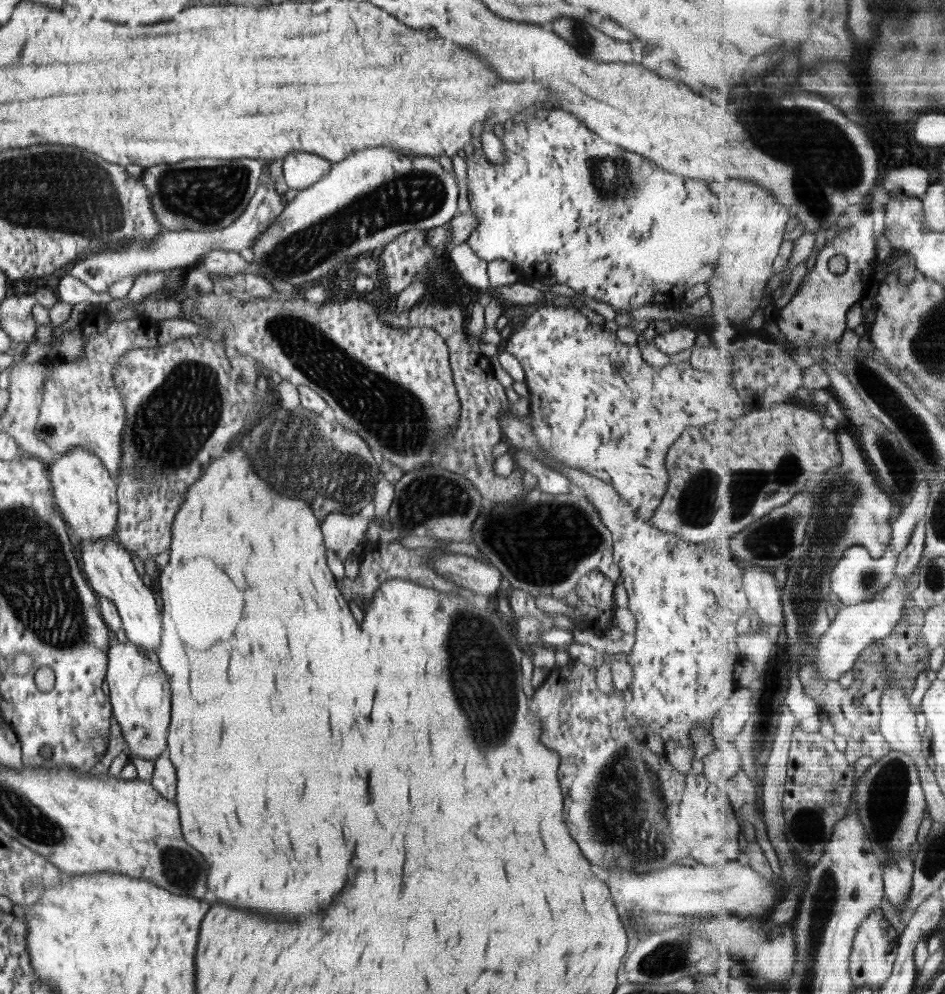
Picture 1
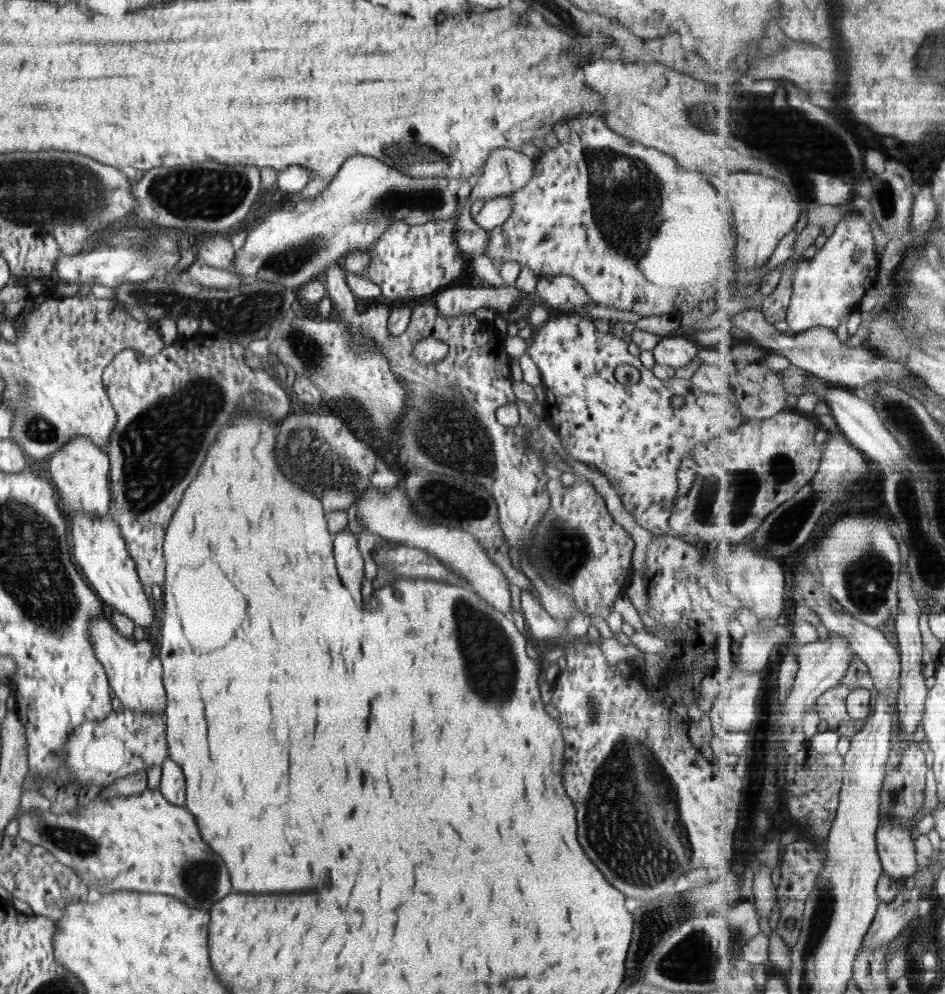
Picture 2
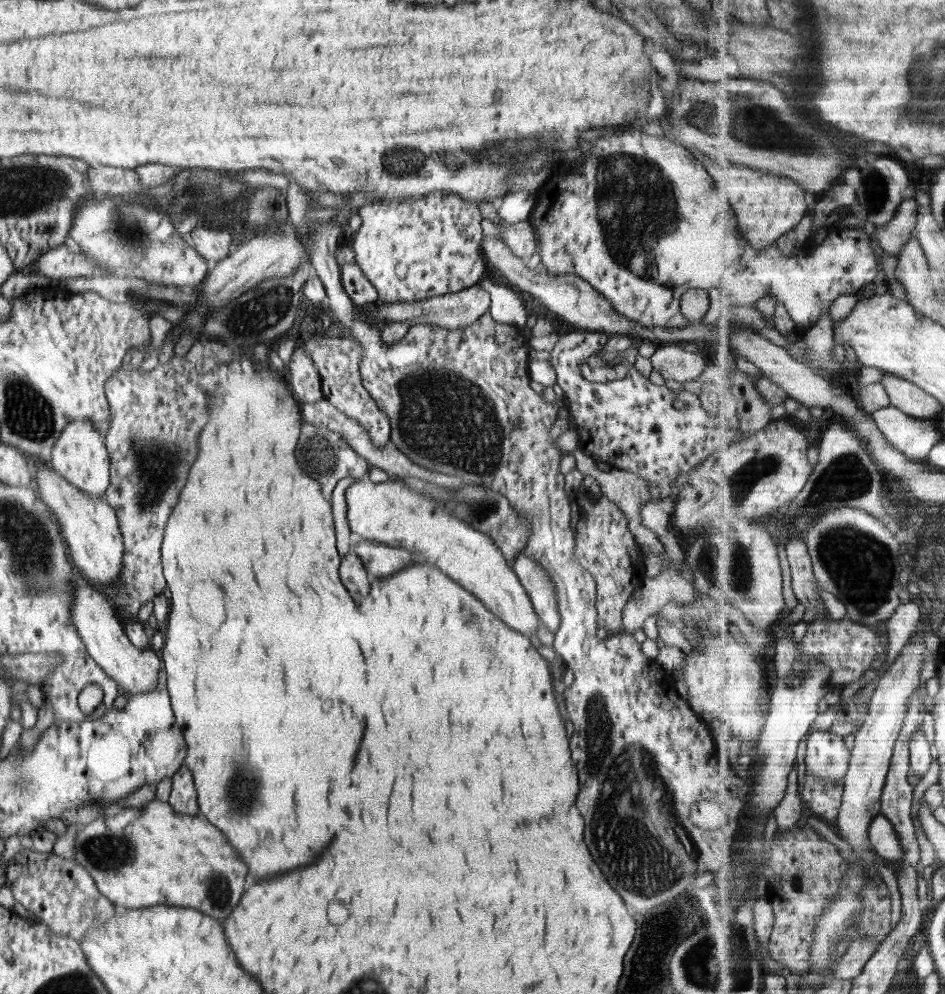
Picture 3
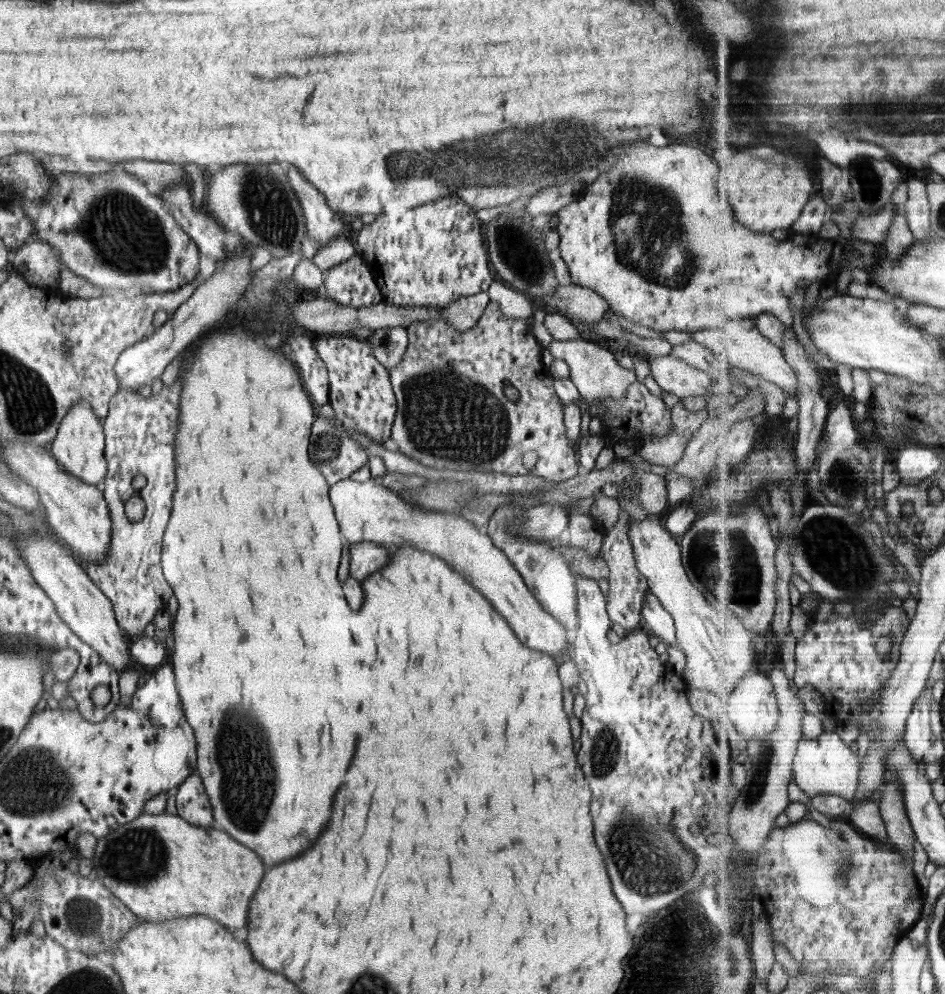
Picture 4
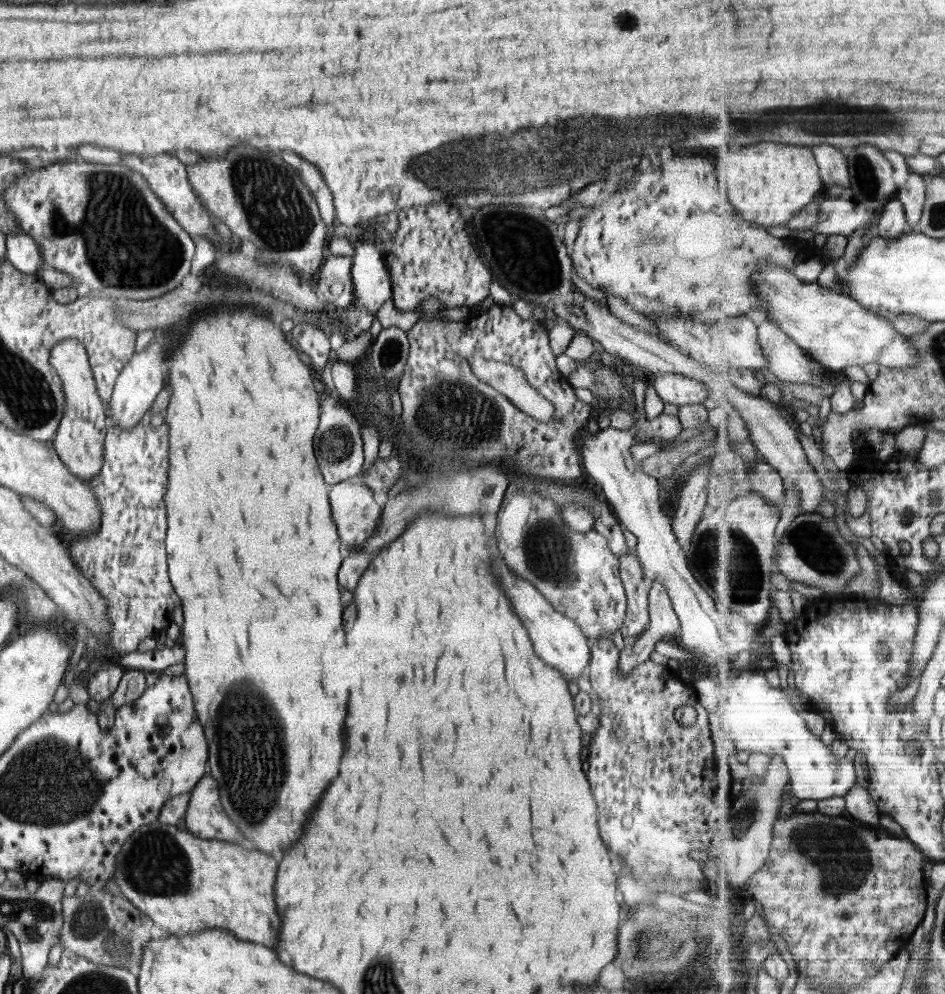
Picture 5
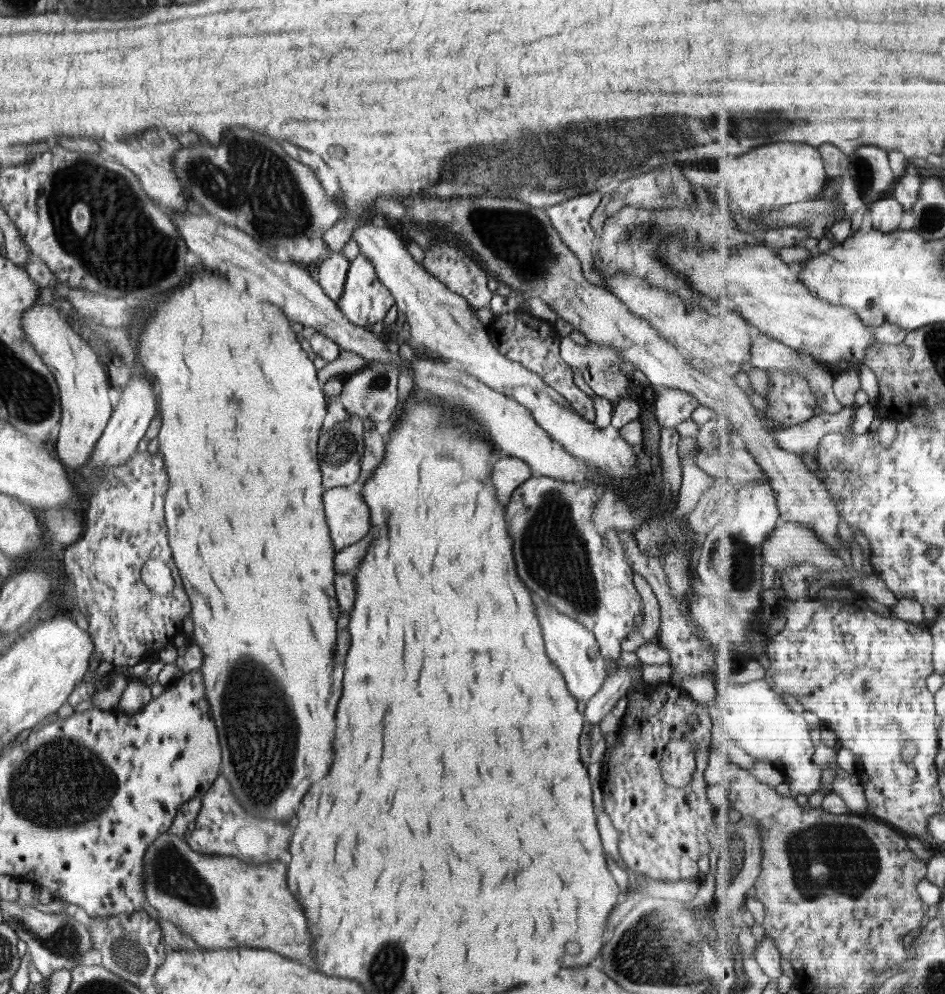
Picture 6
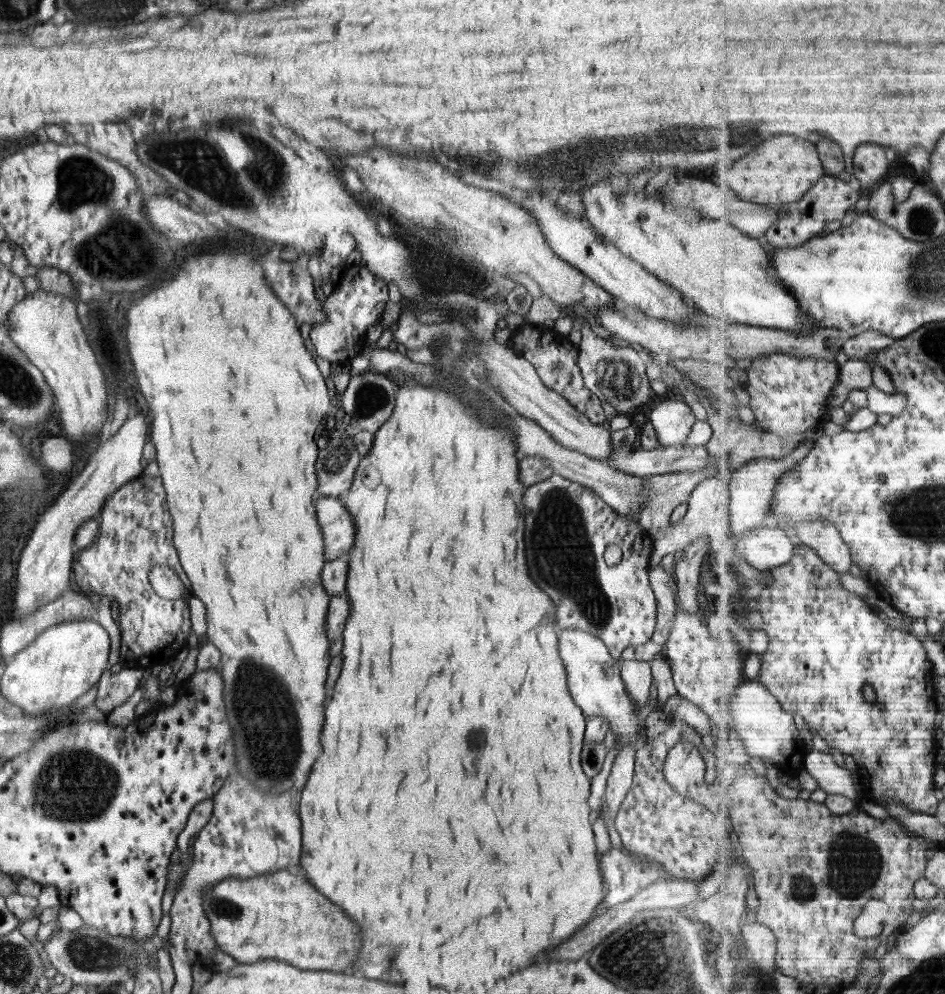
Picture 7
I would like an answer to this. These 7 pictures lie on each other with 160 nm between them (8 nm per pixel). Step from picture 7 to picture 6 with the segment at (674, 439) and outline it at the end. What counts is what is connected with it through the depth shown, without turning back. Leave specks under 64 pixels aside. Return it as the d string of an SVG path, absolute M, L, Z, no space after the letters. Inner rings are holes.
M675 387L656 390L655 418L659 426L676 428L684 420L701 415L700 404L691 394Z

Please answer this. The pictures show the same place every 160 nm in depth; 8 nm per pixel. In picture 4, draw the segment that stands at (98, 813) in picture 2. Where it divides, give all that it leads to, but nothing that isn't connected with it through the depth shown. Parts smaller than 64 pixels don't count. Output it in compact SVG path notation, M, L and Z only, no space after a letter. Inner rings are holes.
M145 811L132 822L119 827L106 836L97 838L93 874L115 894L138 918L162 923L164 920L200 914L220 922L235 931L246 928L249 904L265 875L264 861L241 842L222 829L194 826L178 815L148 814Z

